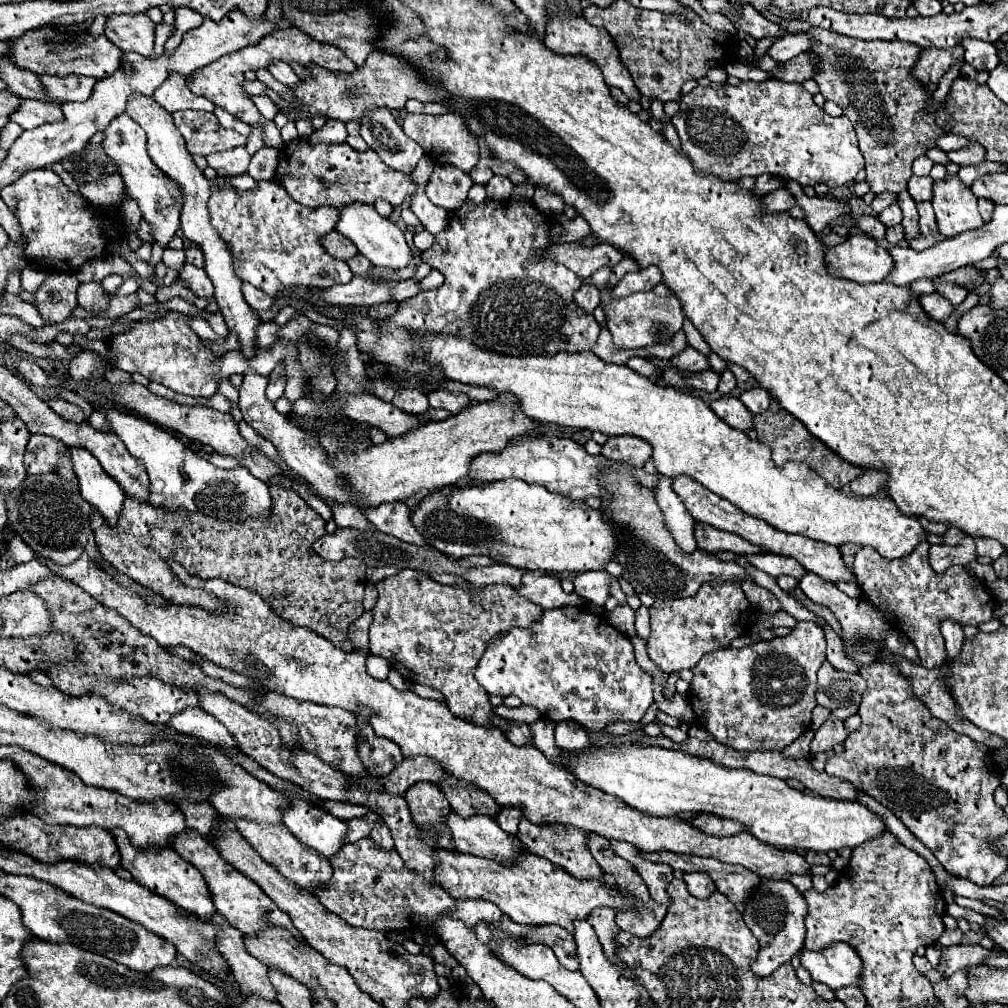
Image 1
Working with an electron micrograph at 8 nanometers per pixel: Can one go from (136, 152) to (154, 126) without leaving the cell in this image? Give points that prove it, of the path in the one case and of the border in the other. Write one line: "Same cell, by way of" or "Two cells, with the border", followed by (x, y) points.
Two cells, with the border (125, 112), (146, 132), (147, 154), (155, 163), (155, 166), (159, 167), (159, 170), (162, 170), (163, 174), (167, 175), (167, 178)

